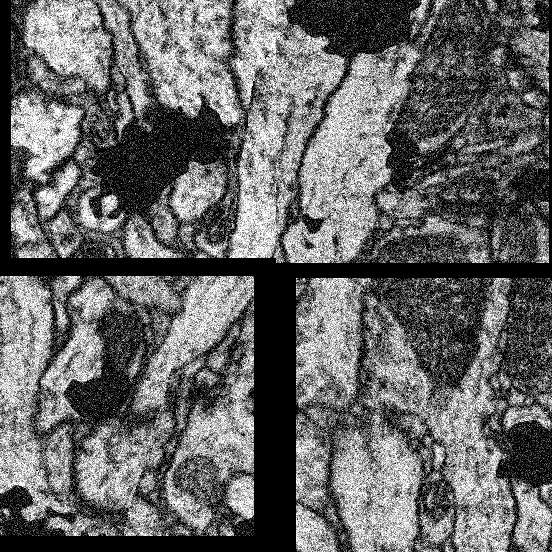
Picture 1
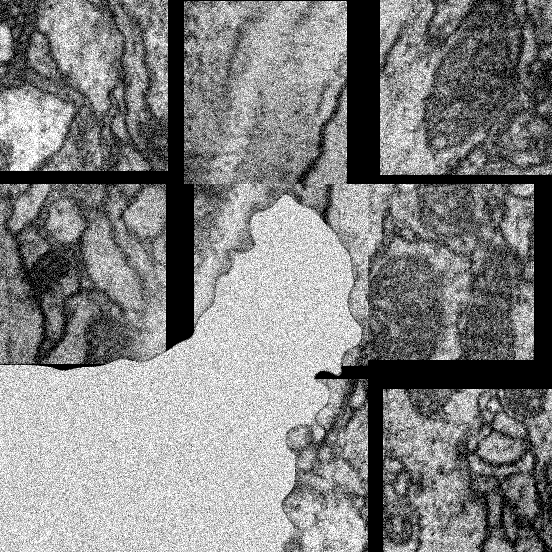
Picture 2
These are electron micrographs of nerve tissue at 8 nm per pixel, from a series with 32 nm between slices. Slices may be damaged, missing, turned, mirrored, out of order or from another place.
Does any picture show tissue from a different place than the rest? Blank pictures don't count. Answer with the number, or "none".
none

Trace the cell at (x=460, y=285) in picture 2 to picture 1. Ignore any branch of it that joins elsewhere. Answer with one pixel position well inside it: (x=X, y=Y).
(x=441, y=320)

